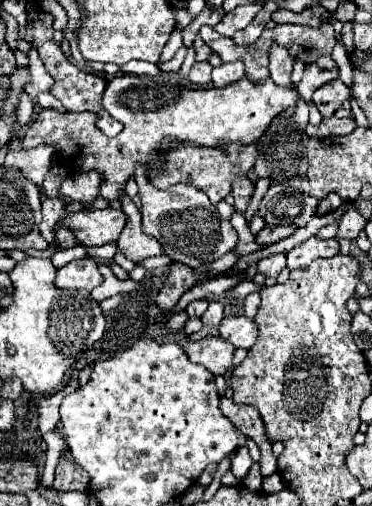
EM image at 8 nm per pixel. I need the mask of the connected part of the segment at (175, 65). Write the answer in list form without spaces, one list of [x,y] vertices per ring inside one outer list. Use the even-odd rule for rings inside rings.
[[[182,46],[178,50],[178,52],[175,54],[173,59],[171,59],[170,61],[168,61],[166,63],[158,65],[158,67],[162,71],[165,71],[165,72],[177,72],[180,69],[180,67],[185,59],[187,50],[188,50],[188,48],[186,48],[185,46]]]

